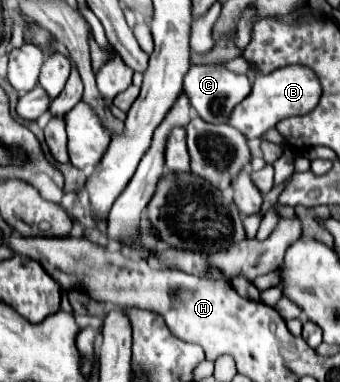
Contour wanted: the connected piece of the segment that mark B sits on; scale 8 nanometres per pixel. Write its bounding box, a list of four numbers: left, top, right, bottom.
[228,65,322,139]

